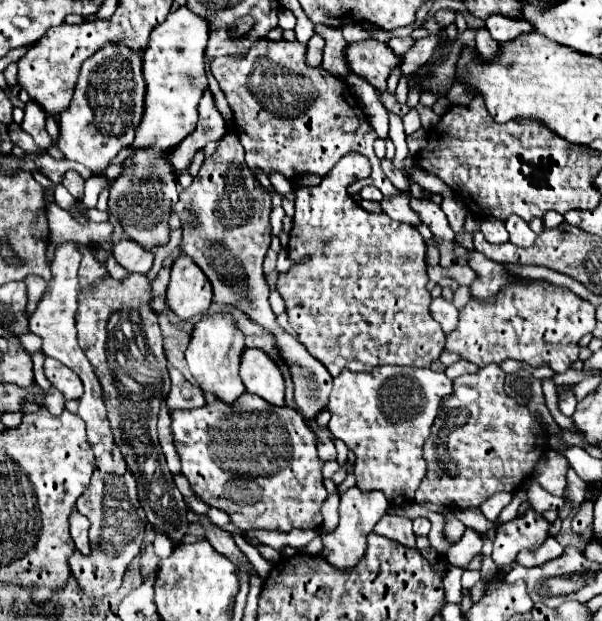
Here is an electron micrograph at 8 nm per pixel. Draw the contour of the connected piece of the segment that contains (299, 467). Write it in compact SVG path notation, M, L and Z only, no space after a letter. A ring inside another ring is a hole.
M243 393L237 405L221 405L211 401L201 409L177 411L171 415L175 449L181 457L181 471L191 483L193 493L211 507L225 511L231 523L243 531L291 531L291 529L317 529L321 527L321 503L327 497L323 487L323 465L319 457L317 435L307 427L307 421L291 407L273 407L261 397Z

